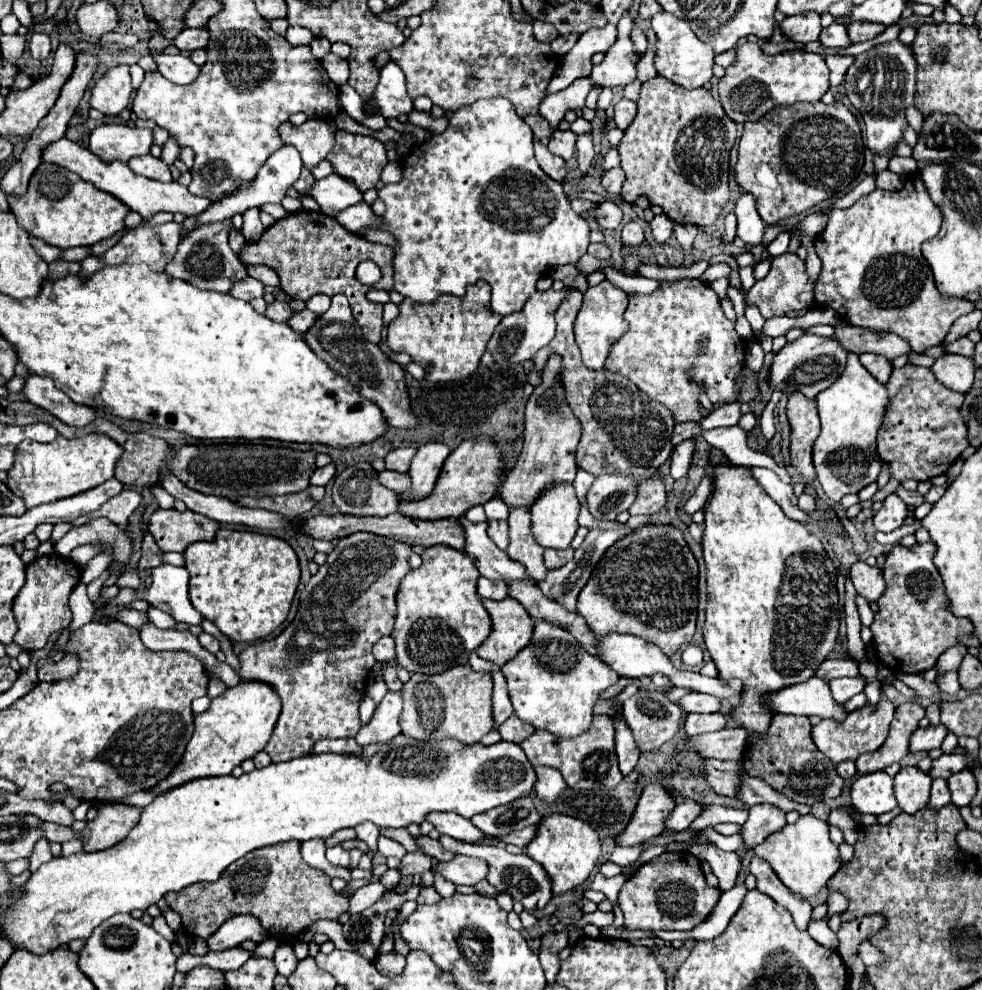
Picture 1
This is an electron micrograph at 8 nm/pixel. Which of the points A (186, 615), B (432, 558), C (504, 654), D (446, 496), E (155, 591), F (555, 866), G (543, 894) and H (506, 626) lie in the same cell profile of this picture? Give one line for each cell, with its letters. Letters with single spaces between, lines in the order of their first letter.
A E
B
C H
D
F
G

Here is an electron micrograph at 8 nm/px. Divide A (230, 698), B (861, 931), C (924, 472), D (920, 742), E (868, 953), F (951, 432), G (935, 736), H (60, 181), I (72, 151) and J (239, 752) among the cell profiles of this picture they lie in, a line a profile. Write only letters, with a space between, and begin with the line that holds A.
A J
B
C F
D G
E
H
I

